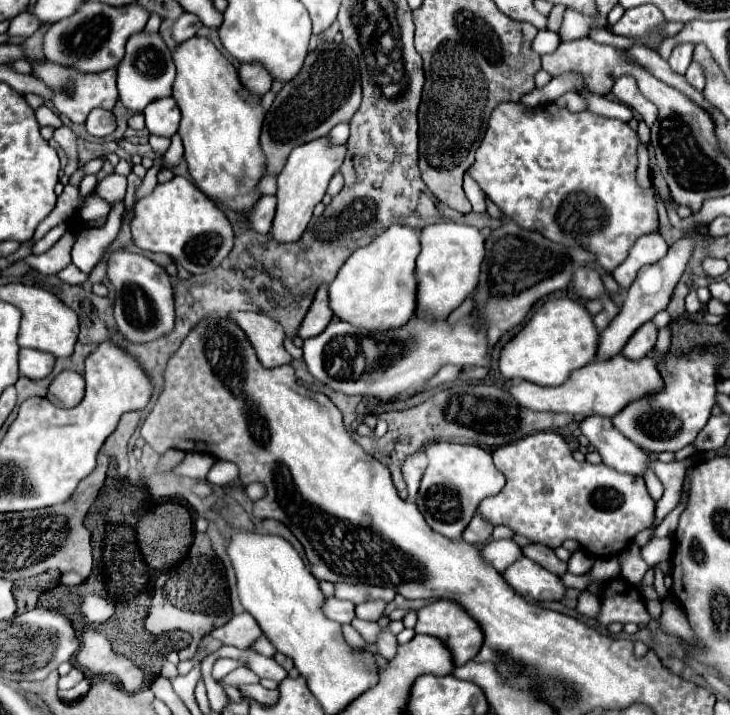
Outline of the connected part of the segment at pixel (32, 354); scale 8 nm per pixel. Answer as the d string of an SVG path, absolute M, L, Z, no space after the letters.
M21 348L19 350L19 374L31 380L41 380L53 370L55 358L41 350Z

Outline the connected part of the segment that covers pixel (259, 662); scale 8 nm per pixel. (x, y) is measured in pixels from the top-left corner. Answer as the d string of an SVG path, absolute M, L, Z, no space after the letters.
M223 646L215 652L217 658L237 658L237 660L247 660L249 668L259 676L259 678L269 678L275 680L277 684L281 684L287 678L287 670L283 666L279 666L273 658L261 656L253 650L237 650L237 648L229 648Z

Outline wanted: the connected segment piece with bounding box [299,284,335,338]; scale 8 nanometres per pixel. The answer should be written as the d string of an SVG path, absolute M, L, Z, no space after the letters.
M321 284L317 294L315 294L315 300L301 324L301 332L299 336L301 338L313 338L317 334L321 334L329 322L333 320L333 310L329 308L329 292L327 292L327 284Z

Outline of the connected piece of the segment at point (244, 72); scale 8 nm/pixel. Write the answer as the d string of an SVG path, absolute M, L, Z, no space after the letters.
M261 62L241 64L239 76L241 76L241 82L245 84L245 88L249 88L257 96L263 96L273 84L273 76L265 70L265 66Z

